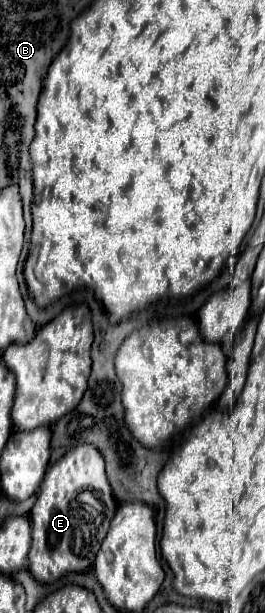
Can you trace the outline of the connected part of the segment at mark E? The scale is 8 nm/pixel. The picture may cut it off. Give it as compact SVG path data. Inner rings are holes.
M81 443L67 451L45 471L37 501L29 513L33 529L29 551L31 575L39 583L51 583L69 571L91 569L115 511L117 501L105 475L101 451L91 443Z

